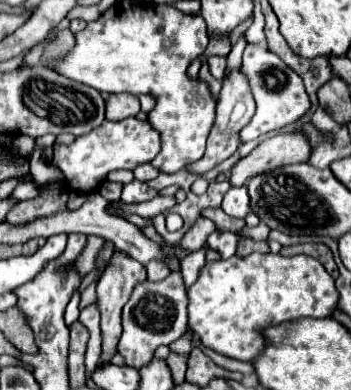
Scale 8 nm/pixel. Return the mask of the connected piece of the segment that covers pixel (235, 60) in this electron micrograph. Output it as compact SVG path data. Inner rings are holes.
M240 37L235 46L233 46L231 52L227 56L227 68L225 70L223 79L227 77L230 71L241 67L242 55L246 44L247 42L244 40L244 38Z

